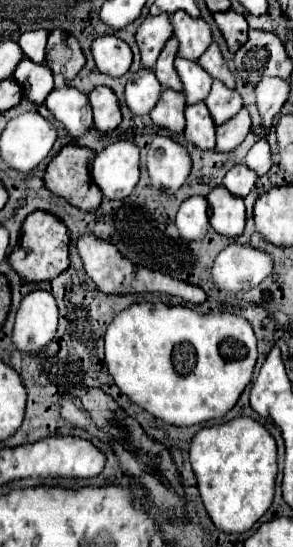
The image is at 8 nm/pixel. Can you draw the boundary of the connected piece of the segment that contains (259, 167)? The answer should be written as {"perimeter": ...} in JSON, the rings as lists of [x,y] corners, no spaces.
{"perimeter":[[[260,139],[246,155],[246,167],[252,169],[258,177],[260,175],[266,175],[268,169],[270,169],[270,147],[268,147],[268,141],[266,139]]]}

